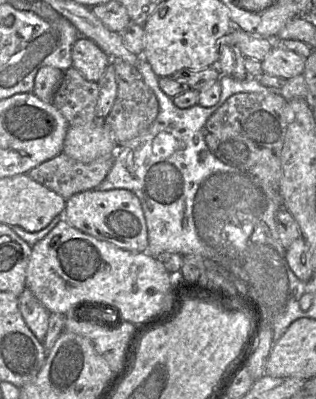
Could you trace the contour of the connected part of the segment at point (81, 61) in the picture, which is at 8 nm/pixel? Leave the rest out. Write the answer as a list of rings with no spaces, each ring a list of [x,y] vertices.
[[[81,36],[72,46],[72,61],[72,66],[92,82],[98,82],[111,63],[110,57],[94,41]]]

